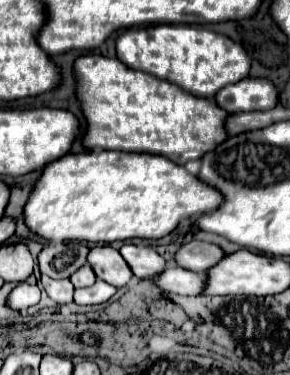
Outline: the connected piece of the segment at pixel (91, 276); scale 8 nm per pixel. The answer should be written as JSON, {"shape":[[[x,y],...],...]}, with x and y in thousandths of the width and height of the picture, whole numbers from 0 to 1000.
{"shape":[[[286,707],[279,717],[266,717],[266,723],[238,739],[238,749],[245,749],[259,765],[307,765],[307,760],[328,755],[328,728],[321,728],[321,717],[314,717],[307,707]]]}

